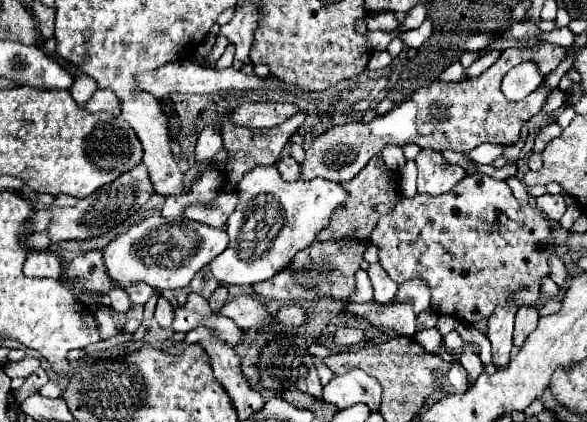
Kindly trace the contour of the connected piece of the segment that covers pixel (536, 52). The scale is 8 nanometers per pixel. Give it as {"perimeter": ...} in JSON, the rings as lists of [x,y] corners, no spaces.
{"perimeter":[[[542,42],[538,48],[508,48],[478,78],[464,78],[460,82],[434,80],[430,86],[416,90],[408,101],[394,106],[384,116],[376,116],[370,122],[350,122],[344,126],[334,126],[328,132],[316,136],[312,146],[306,150],[306,158],[300,164],[302,180],[312,180],[318,176],[334,182],[348,182],[368,164],[372,156],[380,154],[384,144],[404,146],[412,143],[434,152],[468,152],[484,142],[500,146],[516,144],[520,138],[520,124],[540,112],[550,90],[540,86],[528,98],[510,102],[500,92],[500,80],[508,72],[508,68],[520,64],[522,60],[536,62],[540,72],[546,76],[562,62],[562,50],[562,46],[548,42]]]}

